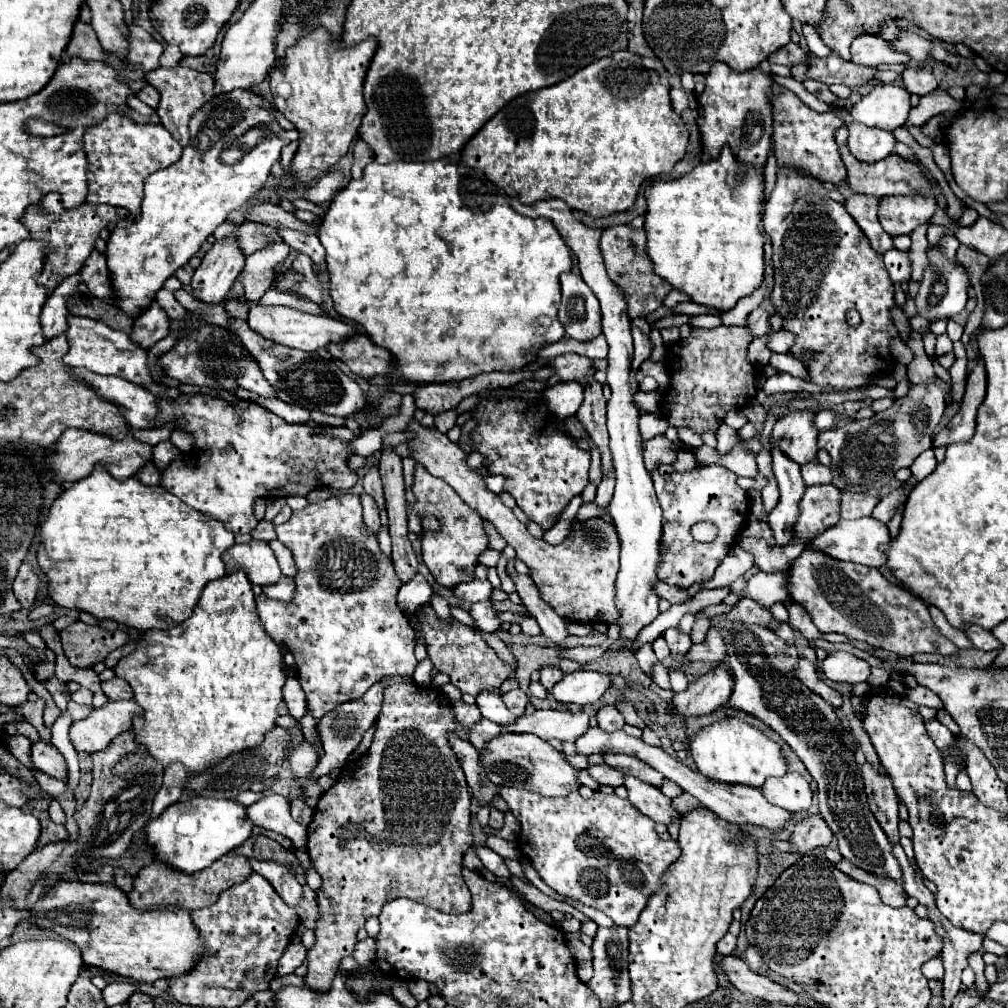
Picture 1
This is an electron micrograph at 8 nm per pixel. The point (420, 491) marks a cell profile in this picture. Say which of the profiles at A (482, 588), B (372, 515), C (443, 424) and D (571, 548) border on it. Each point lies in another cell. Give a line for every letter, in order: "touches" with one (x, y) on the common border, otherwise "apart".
A: touches (462, 582)
B: apart
C: apart
D: touches (452, 489)

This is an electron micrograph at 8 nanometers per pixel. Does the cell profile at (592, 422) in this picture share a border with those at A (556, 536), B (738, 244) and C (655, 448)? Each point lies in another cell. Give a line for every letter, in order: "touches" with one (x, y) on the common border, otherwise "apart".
A: apart
B: apart
C: apart

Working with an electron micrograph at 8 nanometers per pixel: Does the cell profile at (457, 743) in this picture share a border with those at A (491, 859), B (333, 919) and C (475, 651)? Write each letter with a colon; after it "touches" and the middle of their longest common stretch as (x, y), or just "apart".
A: apart
B: touches (458, 759)
C: apart

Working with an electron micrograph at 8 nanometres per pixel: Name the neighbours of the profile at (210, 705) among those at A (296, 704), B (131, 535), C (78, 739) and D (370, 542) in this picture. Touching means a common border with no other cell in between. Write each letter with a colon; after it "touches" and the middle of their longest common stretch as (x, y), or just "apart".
A: touches (283, 686)
B: touches (198, 600)
C: touches (138, 705)
D: touches (264, 627)

